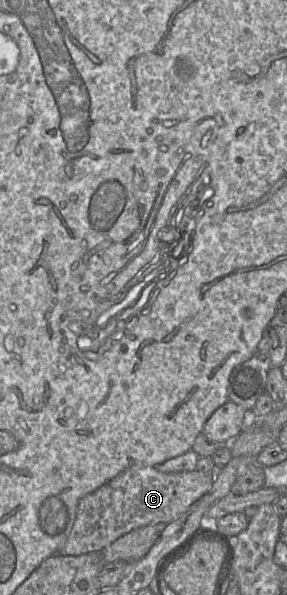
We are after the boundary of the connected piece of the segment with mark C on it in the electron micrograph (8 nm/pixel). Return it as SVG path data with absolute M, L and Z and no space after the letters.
M132 466L79 501L72 530L57 554L74 556L100 551L120 536L137 528L168 524L208 493L214 479L214 473L196 470L164 473L153 466Z

